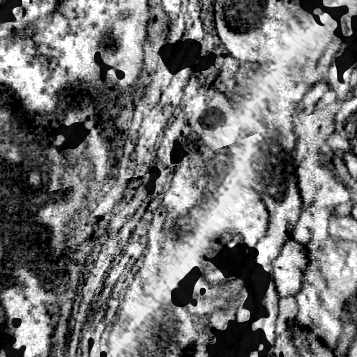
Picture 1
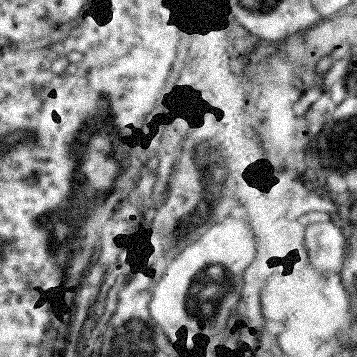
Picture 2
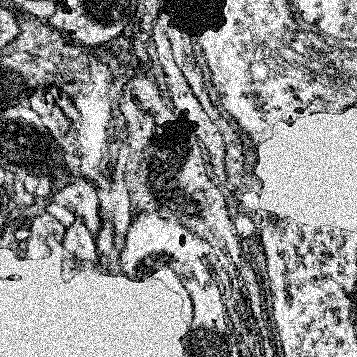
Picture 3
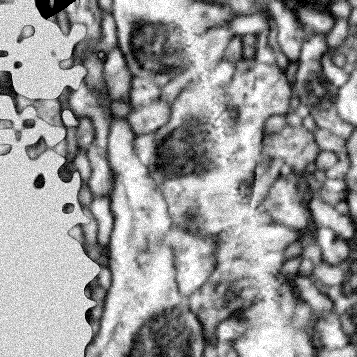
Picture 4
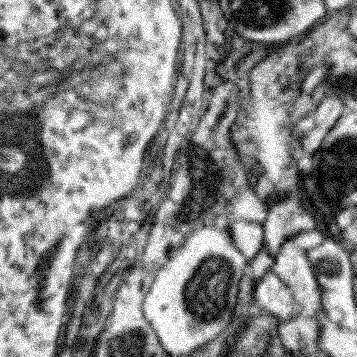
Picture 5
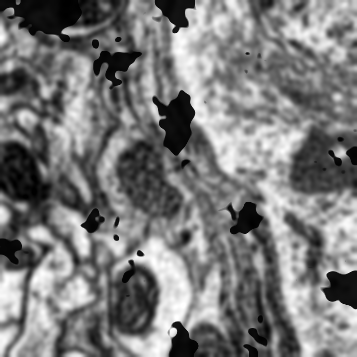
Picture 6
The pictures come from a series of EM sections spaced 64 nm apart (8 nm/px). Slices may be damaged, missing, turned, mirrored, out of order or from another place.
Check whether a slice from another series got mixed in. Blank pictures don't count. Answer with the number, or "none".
4

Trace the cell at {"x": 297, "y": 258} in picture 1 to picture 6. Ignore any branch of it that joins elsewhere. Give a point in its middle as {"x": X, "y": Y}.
{"x": 77, "y": 293}

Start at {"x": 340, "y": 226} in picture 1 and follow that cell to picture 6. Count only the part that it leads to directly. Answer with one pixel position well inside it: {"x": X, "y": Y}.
{"x": 6, "y": 307}

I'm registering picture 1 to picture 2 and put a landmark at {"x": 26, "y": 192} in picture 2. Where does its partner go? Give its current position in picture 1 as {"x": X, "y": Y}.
{"x": 3, "y": 194}

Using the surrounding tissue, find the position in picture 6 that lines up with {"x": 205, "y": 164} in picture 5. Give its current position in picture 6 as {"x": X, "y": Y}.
{"x": 135, "y": 155}

